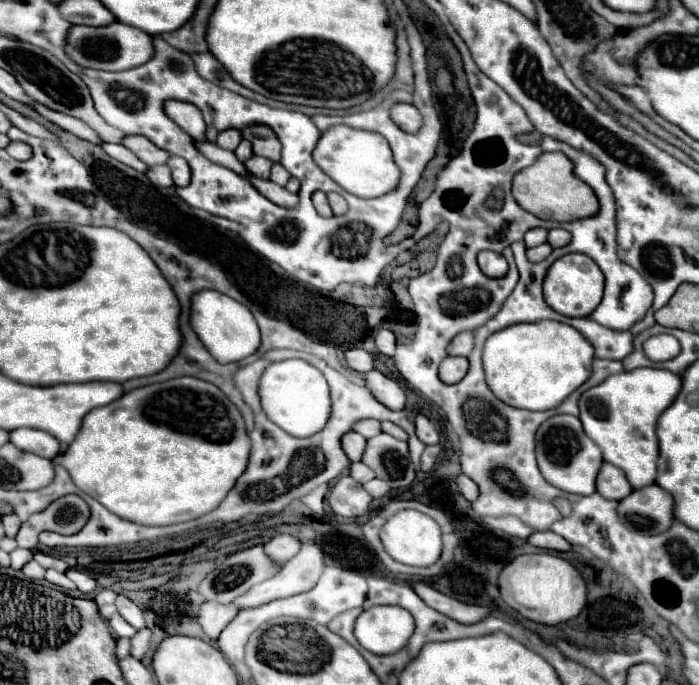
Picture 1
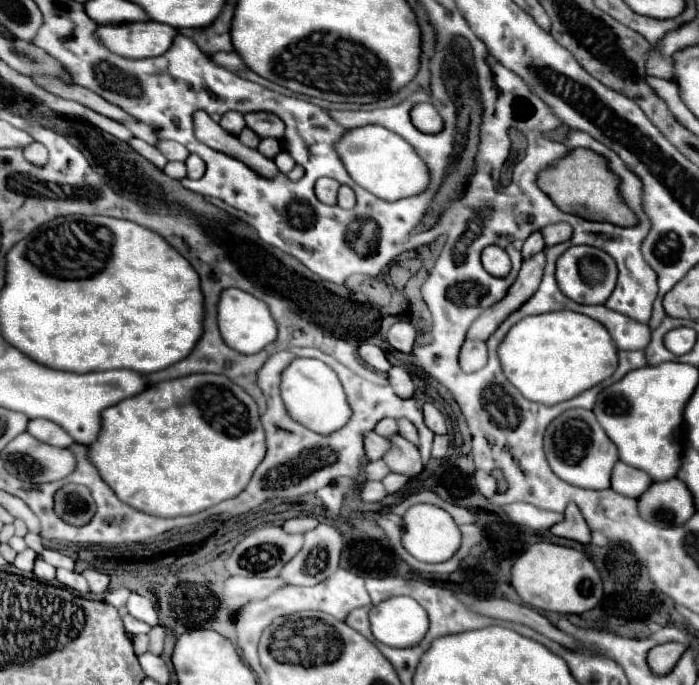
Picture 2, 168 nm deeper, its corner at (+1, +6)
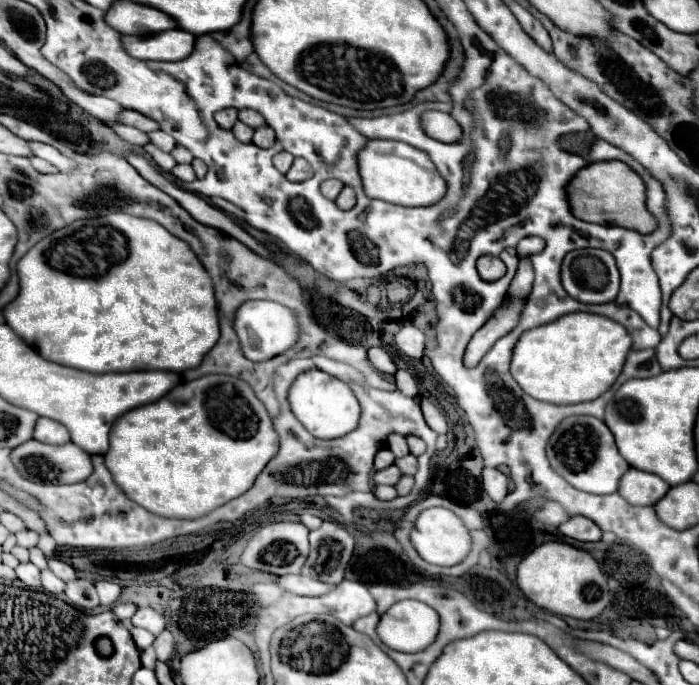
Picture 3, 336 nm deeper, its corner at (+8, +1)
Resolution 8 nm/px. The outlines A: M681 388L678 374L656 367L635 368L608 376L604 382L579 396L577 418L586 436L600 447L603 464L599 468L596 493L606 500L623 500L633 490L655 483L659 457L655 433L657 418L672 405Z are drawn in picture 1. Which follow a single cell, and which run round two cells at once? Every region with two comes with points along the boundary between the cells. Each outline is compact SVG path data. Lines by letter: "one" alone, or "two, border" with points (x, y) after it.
A: two, border (603, 462), (609, 462), (618, 467), (624, 473), (633, 489)

